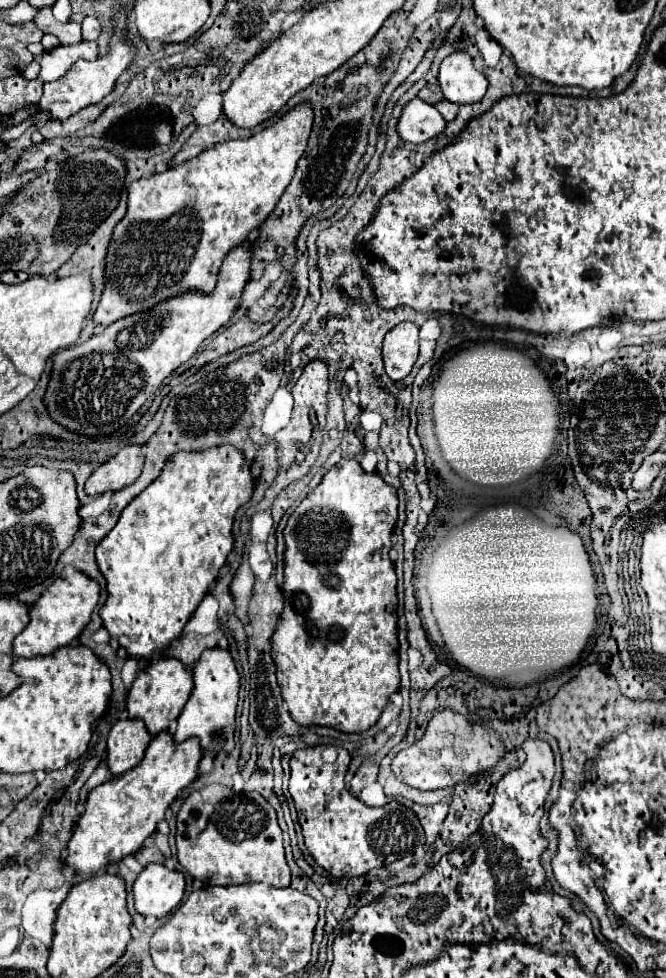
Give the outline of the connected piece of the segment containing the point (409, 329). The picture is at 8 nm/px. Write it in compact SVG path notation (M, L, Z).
M401 322L387 332L383 340L385 372L391 380L403 380L419 356L419 328L413 322Z

